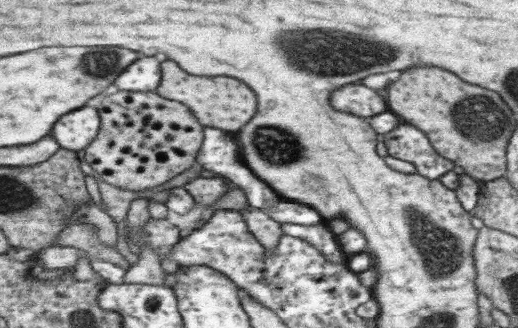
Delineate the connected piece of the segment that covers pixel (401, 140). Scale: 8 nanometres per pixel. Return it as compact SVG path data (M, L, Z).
M401 123L401 127L385 134L384 144L388 156L412 163L419 175L430 180L439 179L455 165L452 160L435 153L425 133L413 125Z

